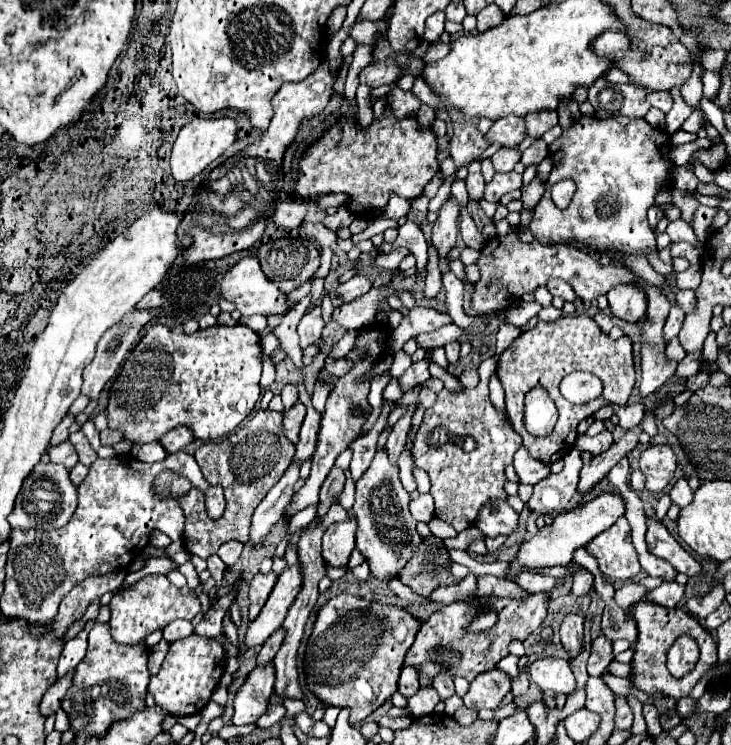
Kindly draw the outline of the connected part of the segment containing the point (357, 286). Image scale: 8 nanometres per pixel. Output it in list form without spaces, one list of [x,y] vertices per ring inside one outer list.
[[[355,275],[355,277],[349,279],[347,283],[339,285],[337,293],[339,293],[339,297],[341,297],[343,301],[355,301],[355,299],[363,297],[371,287],[373,287],[373,283],[371,283],[369,277],[365,277],[365,275]]]

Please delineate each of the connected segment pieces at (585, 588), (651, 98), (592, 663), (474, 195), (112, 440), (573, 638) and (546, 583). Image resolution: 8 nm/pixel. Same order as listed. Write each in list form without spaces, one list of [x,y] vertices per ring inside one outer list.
[[[587,569],[577,571],[577,573],[573,575],[573,587],[571,587],[571,593],[575,593],[575,595],[581,597],[581,595],[587,595],[591,587],[593,587],[593,575],[591,575]]]
[[[651,91],[651,93],[647,93],[647,101],[663,113],[667,113],[673,105],[673,99],[671,99],[669,91]]]
[[[603,635],[593,641],[591,657],[589,657],[589,661],[587,661],[587,671],[589,671],[589,675],[601,677],[601,675],[607,671],[609,663],[613,661],[611,647],[613,647],[613,643],[611,643],[607,637],[603,637]]]
[[[479,161],[469,165],[469,175],[467,175],[465,183],[467,183],[469,199],[471,201],[479,201],[483,197],[483,187],[485,187],[485,181],[483,181],[483,175],[481,175],[481,163]]]
[[[105,429],[101,431],[101,445],[115,445],[123,439],[123,433],[121,431],[115,431],[115,429]]]
[[[567,614],[561,625],[561,645],[569,655],[569,661],[583,651],[583,615]]]
[[[521,573],[521,577],[517,577],[515,583],[527,593],[539,593],[539,591],[551,591],[555,585],[555,579],[533,575],[533,573]]]

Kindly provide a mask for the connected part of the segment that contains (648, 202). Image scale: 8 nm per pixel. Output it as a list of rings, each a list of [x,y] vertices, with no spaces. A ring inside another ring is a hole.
[[[581,117],[579,123],[565,129],[563,135],[549,145],[553,171],[547,179],[545,195],[533,211],[529,229],[539,243],[575,239],[589,247],[611,247],[645,255],[647,247],[655,247],[655,235],[647,223],[647,209],[655,205],[657,191],[669,185],[677,169],[669,151],[669,135],[663,129],[661,133],[653,129],[643,117]],[[567,177],[575,181],[577,191],[569,207],[561,211],[551,201],[551,187]]]

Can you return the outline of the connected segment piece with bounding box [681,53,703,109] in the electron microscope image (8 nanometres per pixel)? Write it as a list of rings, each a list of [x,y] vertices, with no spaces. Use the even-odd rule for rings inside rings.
[[[691,53],[691,63],[693,63],[693,73],[691,73],[689,81],[685,81],[685,85],[681,85],[681,95],[683,95],[687,105],[691,105],[693,109],[701,109],[699,101],[703,99],[703,85],[701,85],[701,79],[699,79],[701,67],[697,63],[695,53]]]

